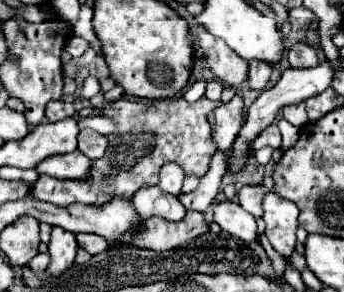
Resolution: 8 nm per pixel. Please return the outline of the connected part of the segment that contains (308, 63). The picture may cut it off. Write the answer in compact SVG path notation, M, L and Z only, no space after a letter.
M296 43L288 51L288 61L290 67L294 69L306 69L306 67L316 67L324 61L324 51L316 45L308 43Z

